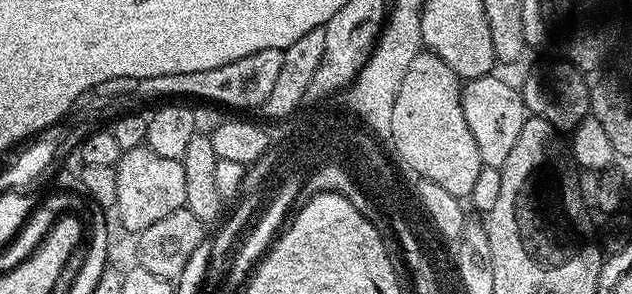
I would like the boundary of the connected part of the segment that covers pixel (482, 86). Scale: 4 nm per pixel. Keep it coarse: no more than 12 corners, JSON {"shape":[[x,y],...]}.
{"shape":[[496,76],[460,90],[481,162],[499,169],[526,120],[521,90]]}

